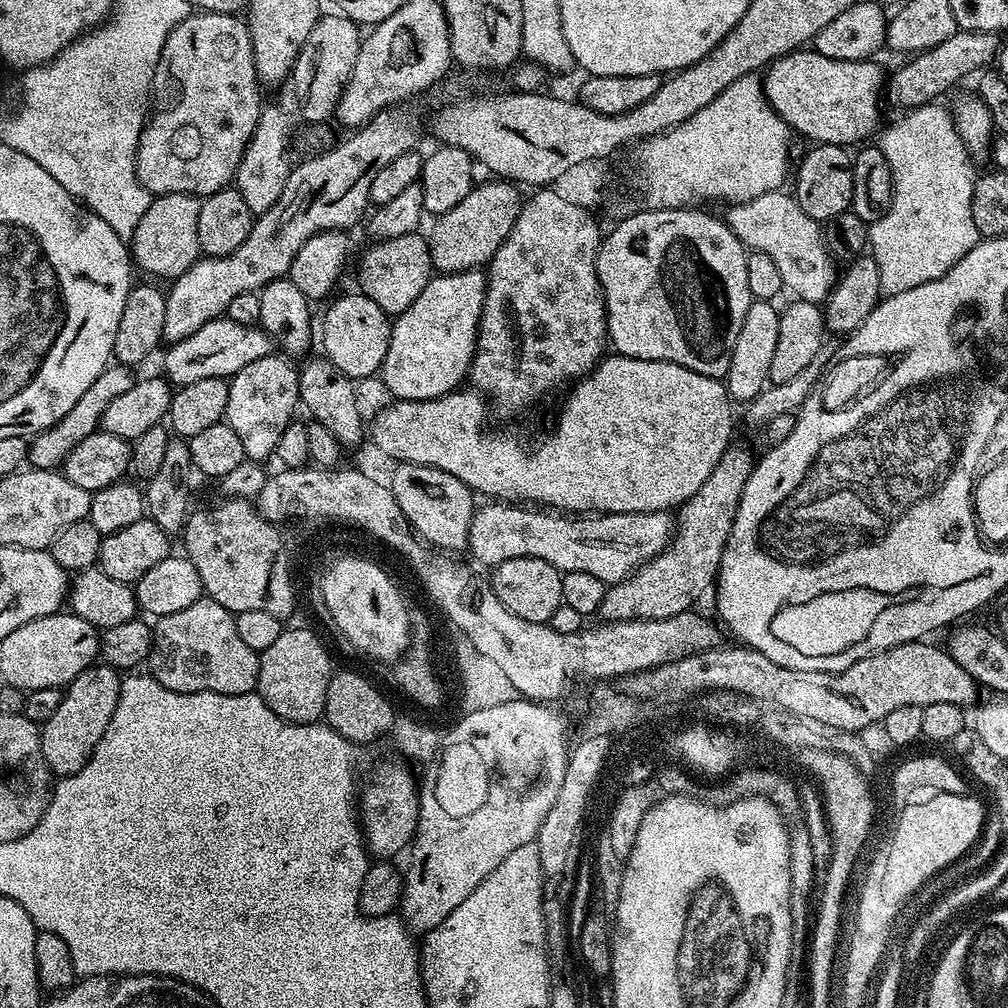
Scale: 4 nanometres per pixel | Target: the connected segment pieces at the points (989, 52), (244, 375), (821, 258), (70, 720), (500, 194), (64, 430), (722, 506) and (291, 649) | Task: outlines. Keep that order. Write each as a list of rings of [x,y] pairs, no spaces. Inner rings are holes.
[[[958,30],[946,38],[946,42],[938,42],[932,48],[917,52],[896,73],[886,80],[886,100],[899,110],[921,108],[924,104],[933,103],[947,88],[952,88],[963,76],[975,77],[985,71],[988,64],[997,59],[1002,40],[995,32],[965,32]]]
[[[273,354],[267,356],[266,358],[258,358],[258,362],[250,362],[250,366],[246,366],[242,370],[238,370],[236,375],[228,380],[228,401],[226,402],[226,414],[224,415],[224,420],[229,426],[234,430],[234,434],[238,434],[239,440],[242,442],[242,450],[244,451],[245,457],[249,460],[258,460],[261,462],[267,461],[267,456],[271,457],[276,451],[278,446],[278,438],[282,438],[282,430],[286,430],[288,424],[293,423],[294,417],[292,416],[298,409],[300,404],[300,373],[298,371],[297,365],[293,363],[287,355],[284,354]]]
[[[784,190],[767,192],[745,204],[733,204],[727,209],[726,223],[745,249],[770,254],[774,266],[778,266],[778,274],[782,274],[785,289],[792,291],[793,297],[820,304],[836,286],[838,264],[824,242],[821,221],[810,218],[798,206],[795,195],[786,193]]]
[[[100,662],[87,668],[78,678],[74,678],[63,689],[58,710],[43,724],[40,730],[42,754],[48,763],[48,769],[57,777],[69,776],[92,757],[92,752],[98,746],[120,697],[120,682],[122,676],[115,668]]]
[[[489,178],[484,183],[477,183],[446,214],[435,217],[432,233],[427,233],[428,249],[432,267],[437,273],[471,272],[483,269],[494,258],[498,246],[506,242],[510,230],[520,213],[522,203],[521,189],[517,185],[499,178]]]
[[[109,363],[108,367],[102,370],[102,374],[98,374],[98,378],[94,378],[90,390],[86,390],[86,394],[82,394],[82,398],[78,398],[78,402],[74,402],[74,406],[64,417],[58,418],[58,422],[54,422],[54,426],[35,433],[28,440],[27,463],[33,468],[59,469],[70,454],[70,450],[74,450],[74,446],[78,446],[78,442],[82,442],[82,438],[86,438],[91,432],[100,428],[100,419],[106,412],[106,406],[110,406],[110,402],[114,402],[114,398],[126,394],[126,390],[130,390],[130,386],[136,384],[138,376],[137,373],[132,372],[135,371],[129,365]]]
[[[732,442],[728,445],[728,449],[722,454],[722,458],[718,462],[718,466],[714,466],[714,470],[710,470],[710,478],[706,478],[706,482],[702,482],[702,490],[698,490],[698,494],[694,494],[689,498],[686,503],[679,505],[678,519],[674,524],[674,535],[671,544],[664,548],[653,560],[647,560],[641,568],[636,569],[631,576],[620,580],[617,584],[611,585],[605,591],[602,602],[600,603],[599,615],[603,617],[605,621],[610,620],[661,620],[662,618],[670,618],[671,616],[677,616],[683,612],[695,609],[696,603],[703,598],[704,595],[709,595],[710,589],[716,583],[716,576],[720,572],[720,563],[722,562],[722,550],[726,546],[726,542],[730,536],[730,530],[734,526],[734,514],[738,510],[738,502],[742,498],[742,490],[746,486],[746,478],[750,478],[752,473],[752,466],[754,463],[754,455],[744,444],[738,444],[738,442]]]
[[[285,627],[278,634],[276,641],[266,650],[259,653],[260,665],[258,666],[258,682],[256,692],[284,720],[291,724],[314,724],[323,717],[326,706],[326,686],[330,686],[330,678],[334,671],[332,660],[328,657],[328,648],[308,628]]]

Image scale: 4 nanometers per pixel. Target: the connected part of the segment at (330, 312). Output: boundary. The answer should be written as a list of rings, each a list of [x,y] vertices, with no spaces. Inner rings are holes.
[[[355,294],[356,296],[340,296],[328,309],[324,312],[324,325],[319,325],[318,336],[324,339],[323,355],[334,366],[338,366],[338,370],[342,374],[346,374],[349,380],[353,382],[361,382],[367,376],[372,376],[381,371],[386,358],[386,350],[390,346],[390,334],[392,333],[392,320],[388,313],[382,310],[382,306],[378,306],[378,302],[371,300],[369,296],[363,294]]]

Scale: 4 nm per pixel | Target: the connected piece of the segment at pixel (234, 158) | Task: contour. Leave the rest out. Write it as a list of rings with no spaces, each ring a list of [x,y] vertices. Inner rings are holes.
[[[193,11],[185,20],[178,22],[166,38],[160,68],[172,72],[172,96],[176,101],[156,113],[153,111],[140,130],[140,144],[136,148],[138,182],[153,197],[166,194],[212,196],[233,183],[242,154],[260,117],[262,85],[256,77],[247,23],[230,12]]]

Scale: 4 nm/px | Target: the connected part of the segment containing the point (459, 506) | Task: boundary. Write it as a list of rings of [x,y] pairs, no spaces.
[[[400,462],[394,470],[391,490],[394,498],[398,498],[398,506],[402,506],[402,514],[406,514],[412,531],[425,545],[448,554],[456,554],[459,548],[467,549],[474,493],[454,478],[454,474],[446,474],[446,470],[438,470],[429,464]]]

